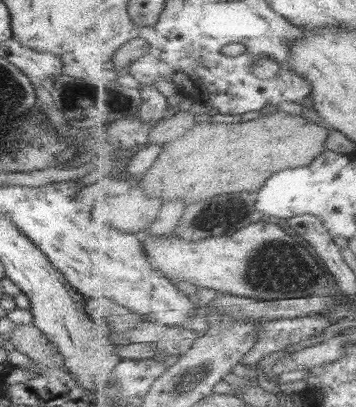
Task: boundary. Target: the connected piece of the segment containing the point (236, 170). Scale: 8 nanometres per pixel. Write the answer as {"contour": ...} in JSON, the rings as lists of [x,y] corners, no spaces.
{"contour":[[[279,111],[273,115],[263,115],[259,119],[240,121],[239,123],[201,122],[188,125],[185,135],[164,144],[163,151],[148,169],[148,174],[138,183],[146,189],[148,195],[160,197],[166,201],[188,200],[190,204],[208,200],[232,192],[258,192],[272,176],[287,168],[310,166],[326,152],[326,142],[330,138],[330,129],[326,123],[316,124],[306,116]]]}

